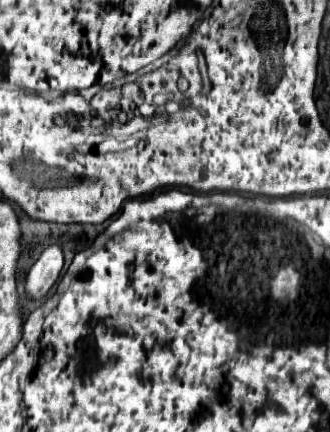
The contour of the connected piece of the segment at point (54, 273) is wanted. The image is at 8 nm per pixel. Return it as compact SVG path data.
M47 246L41 258L33 264L27 274L25 294L29 300L41 300L51 286L57 282L59 272L63 268L63 252L59 246Z

